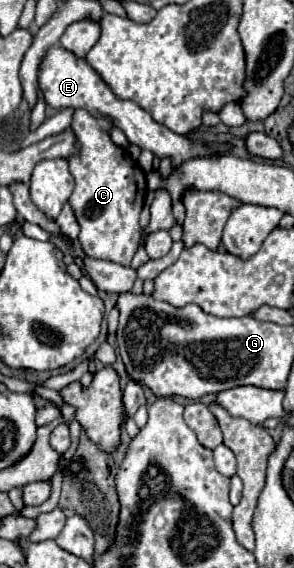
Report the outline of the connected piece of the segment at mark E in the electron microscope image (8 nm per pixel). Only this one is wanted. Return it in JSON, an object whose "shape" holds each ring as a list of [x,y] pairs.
{"shape":[[[60,44],[52,46],[48,50],[48,54],[46,54],[46,58],[42,60],[40,72],[38,72],[38,84],[40,84],[42,92],[44,92],[44,98],[46,98],[48,106],[52,106],[52,108],[84,108],[96,118],[108,118],[112,124],[116,124],[126,134],[130,144],[136,144],[142,150],[150,150],[160,158],[170,156],[172,166],[178,166],[180,162],[184,162],[184,160],[188,160],[192,156],[222,154],[228,148],[228,146],[204,148],[202,144],[190,142],[186,136],[174,134],[166,126],[152,120],[152,116],[148,112],[144,112],[132,100],[120,100],[118,96],[114,96],[114,92],[100,78],[100,74],[86,62],[86,58],[72,56],[72,52],[68,52],[66,48],[60,48]]]}

